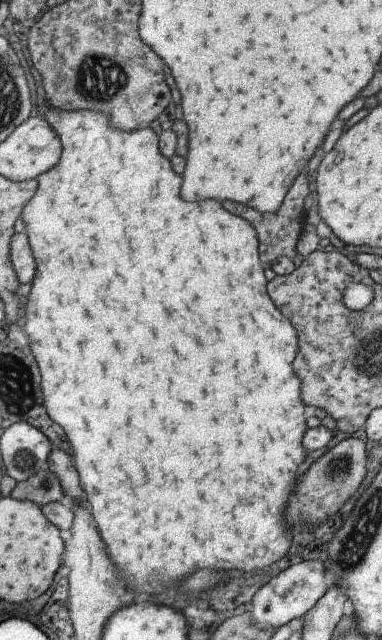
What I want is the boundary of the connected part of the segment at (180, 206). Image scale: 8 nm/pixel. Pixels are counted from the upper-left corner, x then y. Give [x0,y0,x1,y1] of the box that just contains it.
[18,108,307,595]

